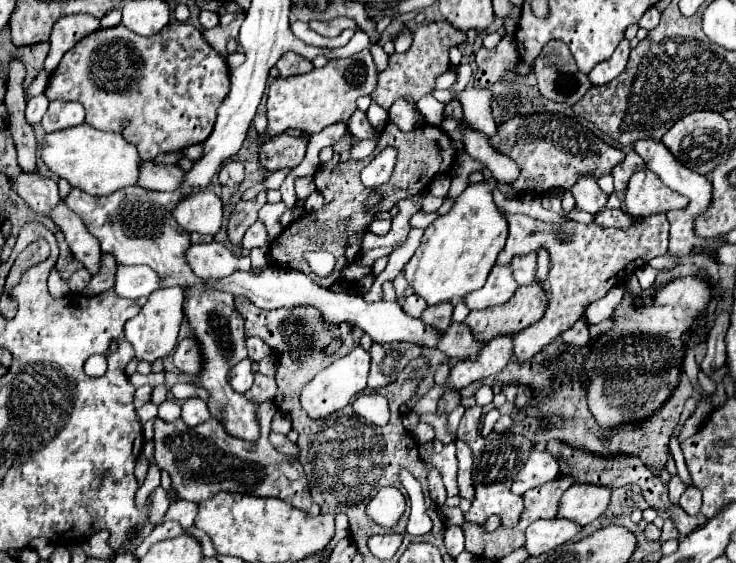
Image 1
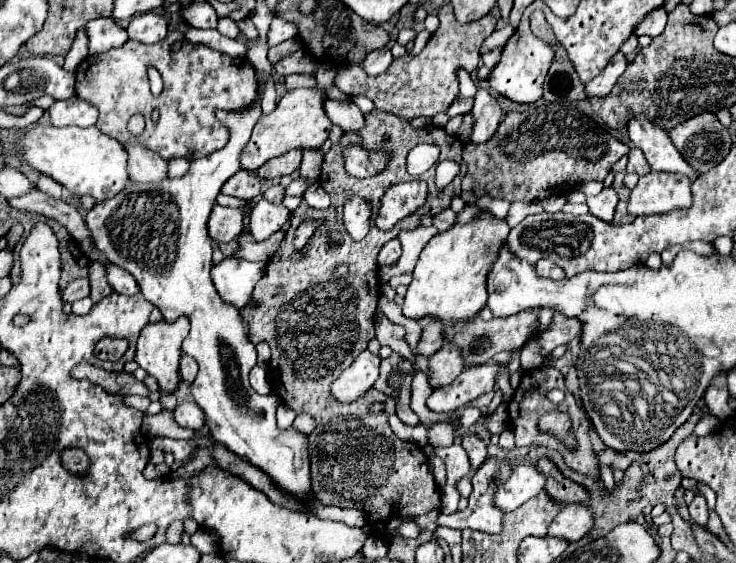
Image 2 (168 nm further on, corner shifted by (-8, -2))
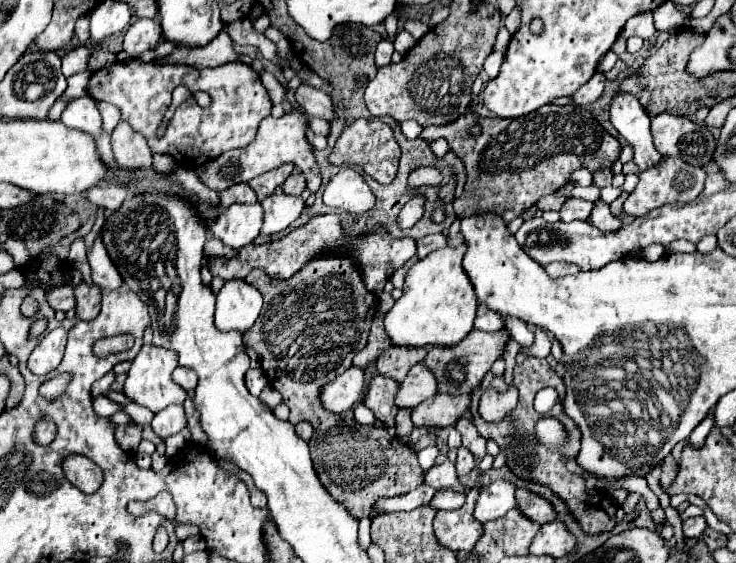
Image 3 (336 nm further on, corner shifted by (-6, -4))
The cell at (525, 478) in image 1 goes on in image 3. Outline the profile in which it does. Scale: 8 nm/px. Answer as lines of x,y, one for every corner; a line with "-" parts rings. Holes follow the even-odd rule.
509,480
491,482
487,488
481,490
481,496
479,496
475,512
473,512
475,520
485,524
485,522
497,520
497,518
505,516
509,510
513,510
517,506
515,490
517,490
517,486

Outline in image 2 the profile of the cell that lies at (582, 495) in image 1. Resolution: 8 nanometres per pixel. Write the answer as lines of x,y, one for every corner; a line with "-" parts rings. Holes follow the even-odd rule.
567,504
551,522
547,536
575,542
593,528
593,512
581,504

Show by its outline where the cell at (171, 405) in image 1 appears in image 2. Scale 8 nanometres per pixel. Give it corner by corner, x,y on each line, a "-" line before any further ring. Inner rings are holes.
159,412
155,416
145,416
141,430
147,438
155,438
155,436
169,436
173,439
188,440
194,437
195,432
186,428
181,428
179,424
175,424
171,412

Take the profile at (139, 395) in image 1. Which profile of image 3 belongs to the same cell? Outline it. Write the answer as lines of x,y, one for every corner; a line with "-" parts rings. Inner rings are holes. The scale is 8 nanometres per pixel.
107,396
95,398
95,410
97,410
101,416
113,416
113,414
121,412
121,408
123,408
123,404
117,404
117,402
113,402
111,398
107,398

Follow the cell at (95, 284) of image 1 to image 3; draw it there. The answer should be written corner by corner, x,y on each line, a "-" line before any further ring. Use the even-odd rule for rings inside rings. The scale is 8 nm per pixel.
83,280
75,288
75,298
77,298
77,316
79,318
91,320
93,316
97,316
97,312
101,308
101,288
97,288
97,284
87,284

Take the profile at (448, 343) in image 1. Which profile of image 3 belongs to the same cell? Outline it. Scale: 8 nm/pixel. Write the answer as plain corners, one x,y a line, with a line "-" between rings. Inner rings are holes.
423,362
415,364
407,378
401,382
399,394
397,394
397,406
399,408
415,408
429,396
437,394
437,380
431,368
427,368

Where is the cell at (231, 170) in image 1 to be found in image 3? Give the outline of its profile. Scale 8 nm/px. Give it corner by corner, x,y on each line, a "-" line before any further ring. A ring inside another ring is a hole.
245,182
233,184
231,188
223,190
219,196
221,196
221,206
229,206
233,202
241,202
241,204
253,204
253,202
257,202
257,194

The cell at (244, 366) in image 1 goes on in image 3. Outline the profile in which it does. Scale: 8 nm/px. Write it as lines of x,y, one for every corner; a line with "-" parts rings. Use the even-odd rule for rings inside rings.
251,368
245,376
245,384
249,388
249,392
253,396
259,396
261,390
267,386
267,378
265,378
265,372
261,368

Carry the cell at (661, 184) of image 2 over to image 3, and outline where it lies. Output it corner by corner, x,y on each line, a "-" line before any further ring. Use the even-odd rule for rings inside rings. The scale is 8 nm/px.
663,158
663,162
657,164
657,168
649,168
639,174
639,184
625,200
623,210
625,214
631,214
631,216
643,216
671,202
693,202
705,184
705,176
707,174
703,168
695,168
691,164
685,164
683,160

